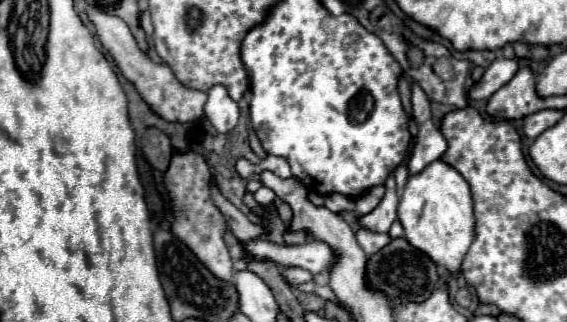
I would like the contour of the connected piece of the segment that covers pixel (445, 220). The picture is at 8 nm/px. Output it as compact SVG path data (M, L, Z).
M436 160L418 174L412 174L400 196L398 220L404 226L404 238L414 248L430 254L434 262L446 266L452 274L460 270L462 258L474 240L474 212L470 186L456 168Z

